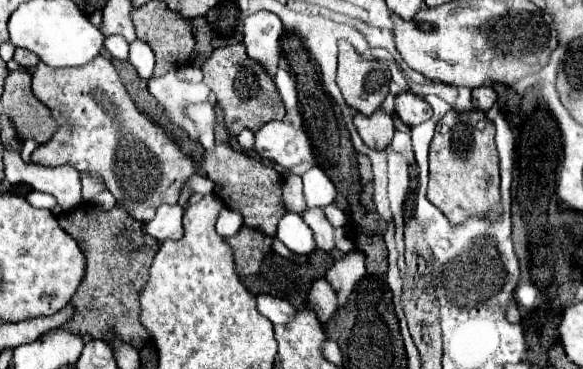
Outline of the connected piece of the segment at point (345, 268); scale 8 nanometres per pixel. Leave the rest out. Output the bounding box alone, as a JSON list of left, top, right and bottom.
[325,251,365,307]

